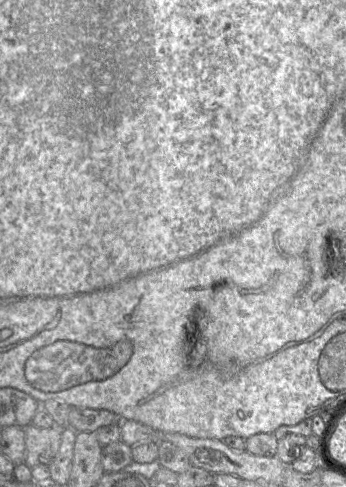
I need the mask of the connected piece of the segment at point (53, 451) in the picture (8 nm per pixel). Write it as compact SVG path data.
M32 423L24 428L26 457L25 464L30 467L49 466L60 448L61 429L38 428Z

